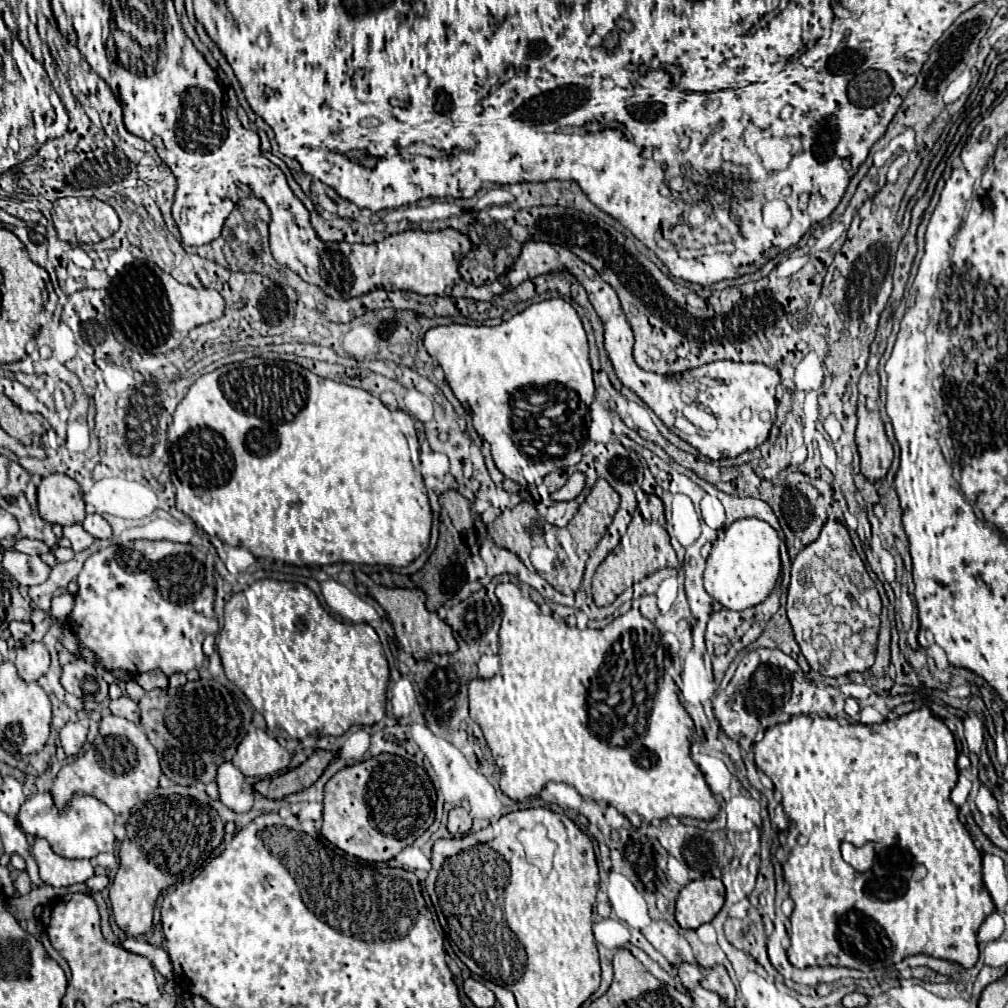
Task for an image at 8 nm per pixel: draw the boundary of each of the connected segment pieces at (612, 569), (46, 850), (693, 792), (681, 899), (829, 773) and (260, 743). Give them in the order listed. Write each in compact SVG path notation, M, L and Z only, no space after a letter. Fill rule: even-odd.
M642 489L636 492L637 511L632 516L632 522L622 536L620 544L606 556L606 560L596 568L592 578L592 596L596 606L612 604L628 586L650 576L660 568L678 568L681 563L666 532L666 519L662 500L655 494L647 494Z
M36 838L32 846L32 854L40 868L40 880L44 884L62 888L72 886L76 882L86 882L94 876L94 868L90 860L68 860L52 852L50 844L42 838Z
M500 582L496 586L496 596L500 600L501 605L501 626L500 626L500 674L490 678L490 680L472 680L468 684L468 692L470 692L470 716L476 724L480 724L484 738L492 750L492 756L496 760L496 766L500 768L500 790L516 800L516 802L524 802L532 796L536 796L548 782L566 782L570 786L574 786L582 798L592 798L596 802L606 802L614 808L618 808L620 814L624 814L632 826L642 826L652 822L654 818L668 818L668 816L690 816L690 818L698 818L698 820L712 820L718 814L718 804L714 800L714 794L710 792L704 774L700 772L700 768L692 762L690 758L690 736L694 730L694 722L688 716L688 712L684 710L684 706L678 700L678 686L672 680L664 678L664 644L660 640L660 632L658 628L640 614L640 610L636 606L632 606L626 614L614 618L604 630L592 630L592 628L576 628L576 626L568 626L564 620L556 620L552 614L542 614L540 606L536 602L532 602L530 598L526 598L520 588L512 582Z
M700 878L686 884L676 900L676 922L682 930L696 930L710 922L724 906L724 884L716 878Z
M922 706L920 710L914 710L910 714L898 716L894 722L884 720L880 724L864 726L864 724L840 724L834 718L820 718L820 716L792 716L790 722L777 724L768 728L760 744L754 744L754 759L756 766L764 770L770 780L774 782L774 788L782 794L782 806L784 812L788 814L789 827L787 829L787 845L790 852L783 849L776 852L776 858L784 869L784 880L790 888L790 898L794 900L794 912L790 916L790 948L788 948L788 960L796 968L806 968L806 966L844 966L844 968L854 968L854 970L878 970L884 966L898 964L906 956L912 954L928 954L934 958L944 958L956 964L962 964L964 968L972 968L978 962L978 942L976 942L976 932L980 924L990 916L996 906L982 882L982 854L976 850L972 836L964 828L964 824L958 820L958 808L950 802L950 792L956 786L958 780L958 768L956 768L956 758L958 758L958 748L954 742L952 732L948 726L942 722L941 718L934 716L928 706ZM840 842L851 843L854 846L863 846L867 842L874 842L876 850L876 860L872 870L866 874L856 872L850 864L846 864L840 858Z
M256 730L244 736L244 740L236 750L236 756L232 758L232 764L244 776L264 778L288 770L290 760L292 756L286 748L282 748L264 730Z

